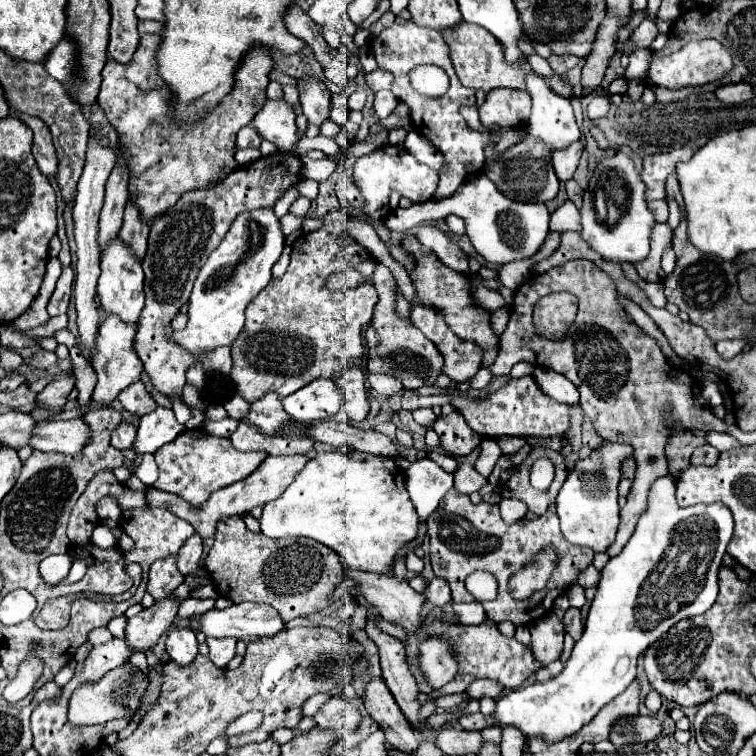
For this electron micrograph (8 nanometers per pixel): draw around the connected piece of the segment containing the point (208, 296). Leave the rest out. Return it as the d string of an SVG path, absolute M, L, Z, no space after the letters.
M256 209L256 211L238 215L236 221L232 223L230 231L218 245L218 249L208 257L206 265L200 269L198 279L194 281L190 301L188 301L190 321L188 321L186 329L176 331L174 339L178 343L182 343L186 349L214 349L218 345L232 345L232 341L240 335L240 331L244 327L244 319L246 319L244 311L246 311L248 303L256 297L256 293L260 293L260 289L264 289L264 285L268 285L272 281L272 267L280 259L282 249L284 249L284 237L280 231L278 217L274 215L272 209Z

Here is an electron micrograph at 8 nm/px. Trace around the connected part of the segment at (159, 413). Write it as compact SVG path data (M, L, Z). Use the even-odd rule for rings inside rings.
M156 407L152 413L146 413L140 419L138 435L134 441L134 451L142 453L156 453L162 445L174 441L186 427L176 421L176 415L168 407Z

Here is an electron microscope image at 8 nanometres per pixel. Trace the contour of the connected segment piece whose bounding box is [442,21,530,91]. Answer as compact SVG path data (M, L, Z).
M462 21L460 25L454 25L452 29L442 29L442 37L450 47L452 65L464 87L484 89L484 91L492 91L496 87L510 87L510 89L520 89L520 91L526 89L524 71L530 65L524 65L524 61L520 61L520 65L508 65L504 61L504 49L500 41L496 41L496 37L492 37L492 33L488 33L484 27Z

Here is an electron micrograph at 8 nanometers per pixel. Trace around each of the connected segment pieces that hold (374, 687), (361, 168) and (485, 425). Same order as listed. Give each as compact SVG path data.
M374 677L366 685L366 695L364 695L364 707L372 719L380 725L380 729L386 735L386 741L402 751L402 753L414 753L420 745L420 739L416 731L408 725L408 719L404 713L400 713L400 707L396 705L392 693L388 687L384 687L384 681L380 677Z
M384 145L368 155L356 159L356 187L360 189L366 207L364 211L374 219L384 219L388 211L390 191L398 191L402 197L408 197L412 203L424 203L432 199L439 183L439 173L424 163L418 163L414 155L398 145Z
M524 375L520 379L510 379L504 387L484 399L470 399L462 395L452 395L452 405L460 411L466 423L482 437L498 439L498 437L556 437L564 435L570 429L570 407L568 403L560 403L538 387L532 375Z

